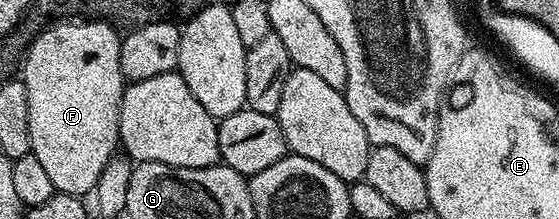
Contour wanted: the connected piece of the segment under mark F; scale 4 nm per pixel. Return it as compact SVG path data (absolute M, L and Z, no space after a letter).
M56 22L48 26L31 42L21 63L21 78L29 93L31 154L41 161L58 194L80 197L90 196L94 192L101 173L111 159L116 158L120 146L119 110L125 90L119 52L120 32L110 23L87 22L91 23Z

